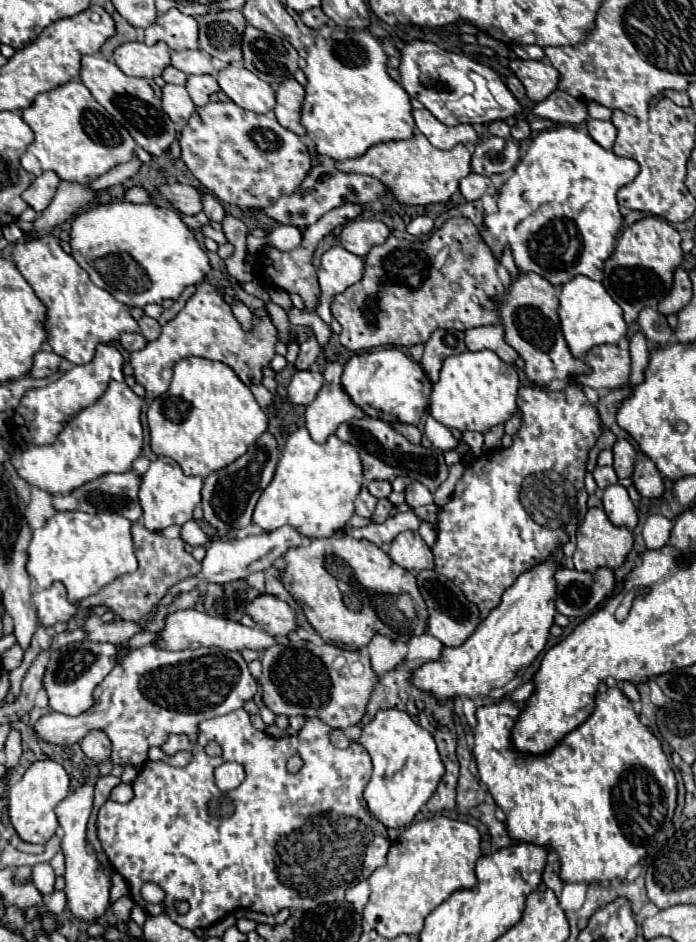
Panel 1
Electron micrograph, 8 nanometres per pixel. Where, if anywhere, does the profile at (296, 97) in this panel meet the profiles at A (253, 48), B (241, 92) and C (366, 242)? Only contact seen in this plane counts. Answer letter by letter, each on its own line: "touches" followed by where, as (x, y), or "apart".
A: touches (284, 81)
B: touches (275, 99)
C: apart

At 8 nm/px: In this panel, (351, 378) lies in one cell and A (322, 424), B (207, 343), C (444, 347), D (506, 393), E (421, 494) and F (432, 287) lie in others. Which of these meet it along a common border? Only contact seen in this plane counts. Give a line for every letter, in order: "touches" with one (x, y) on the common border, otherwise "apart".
A: touches (348, 395)
B: apart
C: touches (425, 373)
D: touches (429, 397)
E: apart
F: touches (378, 348)

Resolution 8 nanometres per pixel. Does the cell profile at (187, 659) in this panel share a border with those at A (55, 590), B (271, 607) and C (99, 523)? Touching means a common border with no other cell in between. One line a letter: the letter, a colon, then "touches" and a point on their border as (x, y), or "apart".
A: apart
B: apart
C: apart

